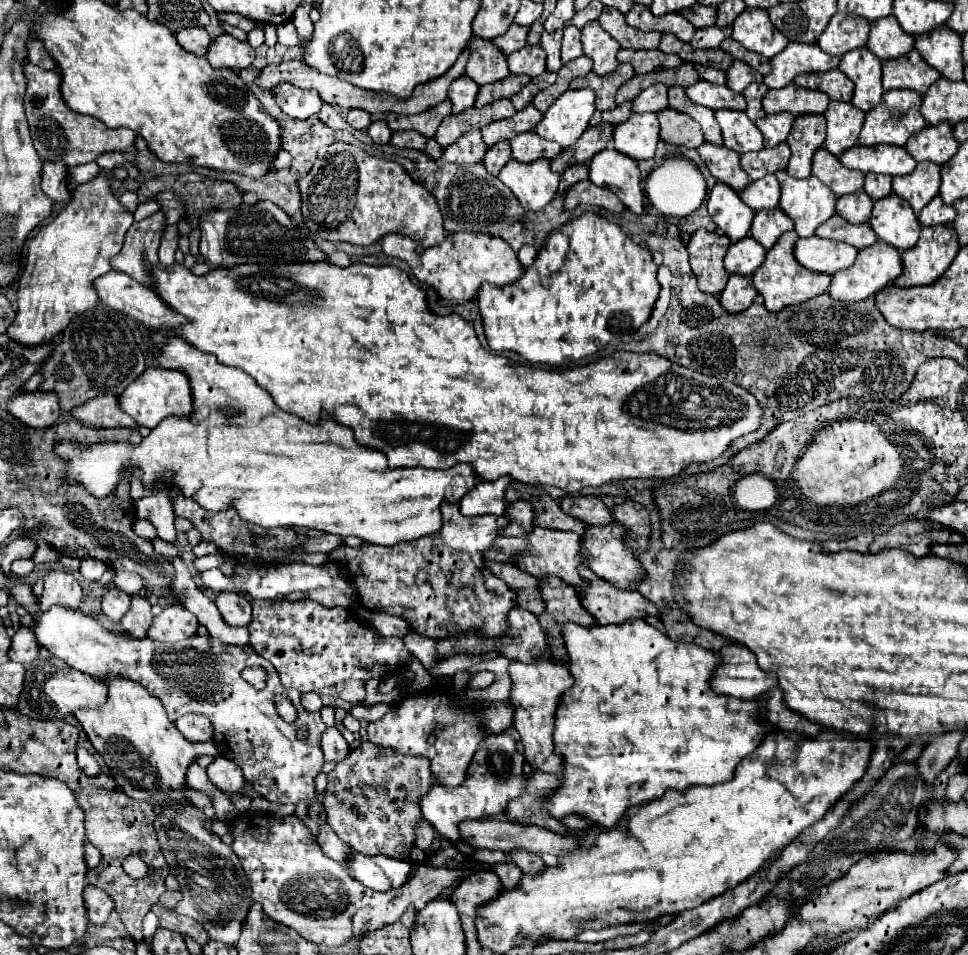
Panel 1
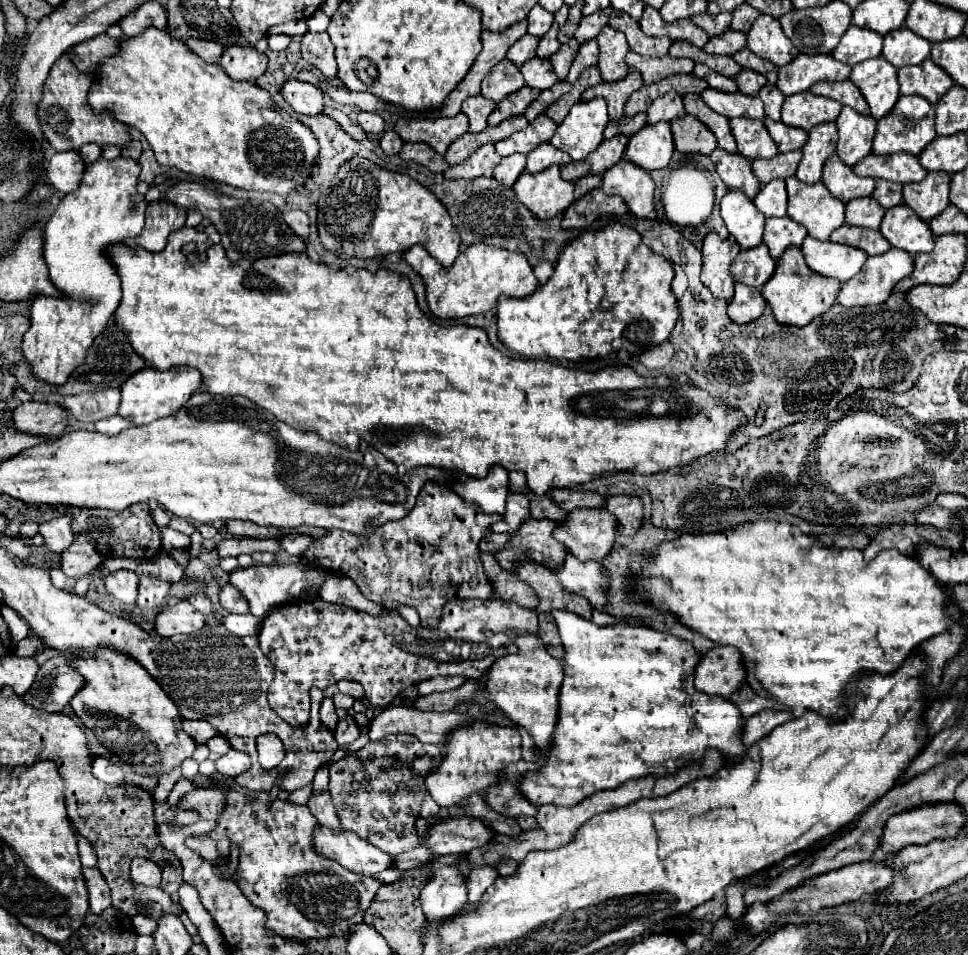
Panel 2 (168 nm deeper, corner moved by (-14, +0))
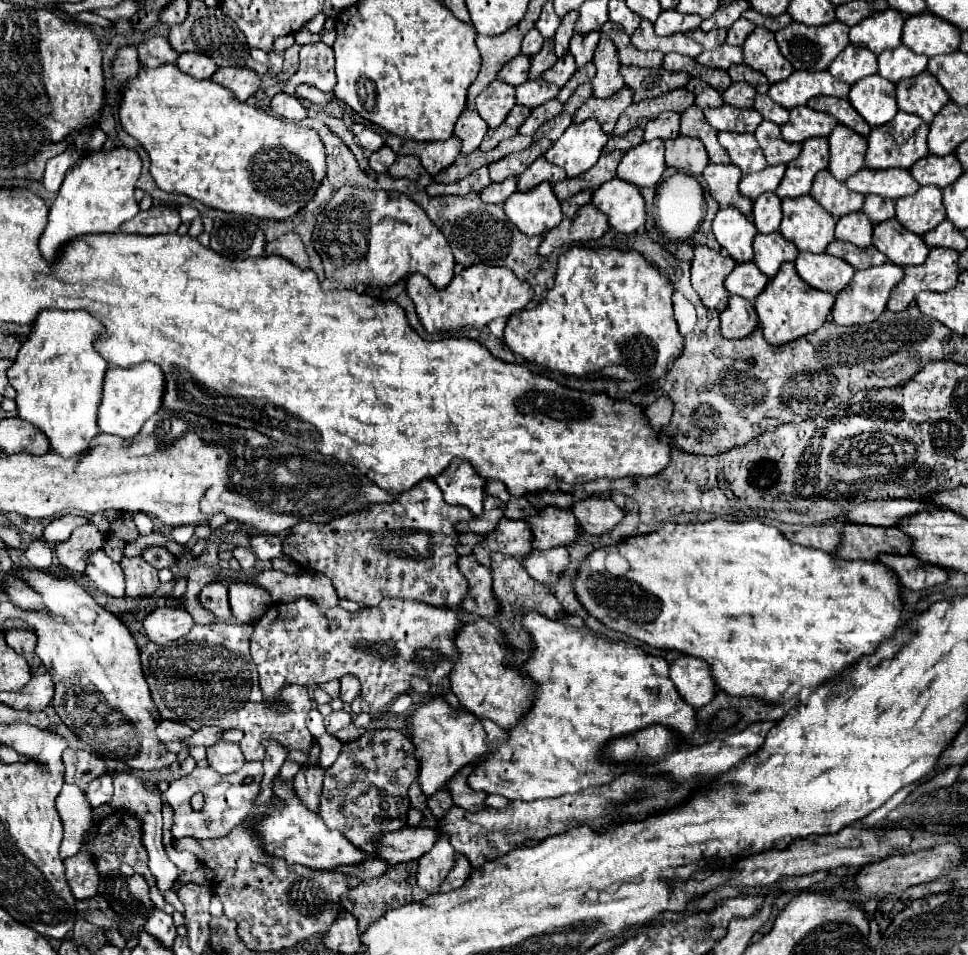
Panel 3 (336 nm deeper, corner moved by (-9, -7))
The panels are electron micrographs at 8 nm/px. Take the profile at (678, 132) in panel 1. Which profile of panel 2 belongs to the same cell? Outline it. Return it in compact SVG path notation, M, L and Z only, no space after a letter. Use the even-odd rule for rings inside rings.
M681 116L671 122L675 148L679 152L697 152L697 154L711 154L717 148L717 140L713 132L695 116Z

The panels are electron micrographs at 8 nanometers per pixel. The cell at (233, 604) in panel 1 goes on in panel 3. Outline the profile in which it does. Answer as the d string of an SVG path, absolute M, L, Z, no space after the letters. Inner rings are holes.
M212 583L206 585L200 595L200 603L204 609L212 611L220 621L230 621L230 603L228 603L228 587L224 583Z

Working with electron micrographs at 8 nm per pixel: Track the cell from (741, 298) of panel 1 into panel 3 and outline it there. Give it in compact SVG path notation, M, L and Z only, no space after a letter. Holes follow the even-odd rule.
M730 295L728 307L720 313L720 333L726 339L744 339L758 327L758 315L750 301Z

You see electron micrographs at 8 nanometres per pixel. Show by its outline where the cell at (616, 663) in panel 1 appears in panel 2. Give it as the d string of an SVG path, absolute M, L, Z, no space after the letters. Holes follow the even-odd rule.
M555 610L551 612L557 626L559 626L559 634L565 646L565 660L563 660L563 668L565 668L565 678L559 690L559 722L555 726L555 742L557 746L551 748L551 758L549 764L545 764L541 768L541 772L531 772L531 776L525 776L521 780L521 788L523 794L527 798L531 798L531 804L535 806L543 806L543 804L555 804L555 806L575 806L581 800L585 800L587 796L601 792L601 790L611 790L617 788L619 784L633 780L633 778L643 778L643 776L655 776L655 778L663 778L663 776L675 776L675 772L681 772L683 768L689 768L689 764L699 764L705 756L705 752L709 748L715 748L721 752L723 760L727 764L731 762L739 762L743 760L747 746L743 744L743 728L745 728L745 718L741 714L741 710L727 698L721 696L709 696L705 692L699 692L693 684L695 678L695 668L699 664L699 652L693 648L693 644L689 640L681 640L677 636L671 636L669 632L659 632L641 624L627 624L627 622L619 622L613 626L597 626L591 620L585 620L573 612L567 610Z

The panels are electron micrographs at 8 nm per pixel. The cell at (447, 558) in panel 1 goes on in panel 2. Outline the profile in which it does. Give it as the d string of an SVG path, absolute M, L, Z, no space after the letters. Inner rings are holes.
M427 482L419 492L413 510L403 520L379 526L369 538L351 536L349 532L325 532L309 546L305 558L319 568L351 578L365 598L377 604L393 602L415 608L421 616L421 626L435 628L441 622L443 606L453 598L485 598L485 594L495 594L479 560L479 542L489 534L491 524L497 520L499 516L483 516L479 508L471 508L455 490Z

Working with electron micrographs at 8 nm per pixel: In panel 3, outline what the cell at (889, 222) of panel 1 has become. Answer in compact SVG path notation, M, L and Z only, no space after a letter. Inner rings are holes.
M896 219L874 225L874 247L882 251L890 263L908 267L922 265L928 257L928 247L918 235L910 235Z

